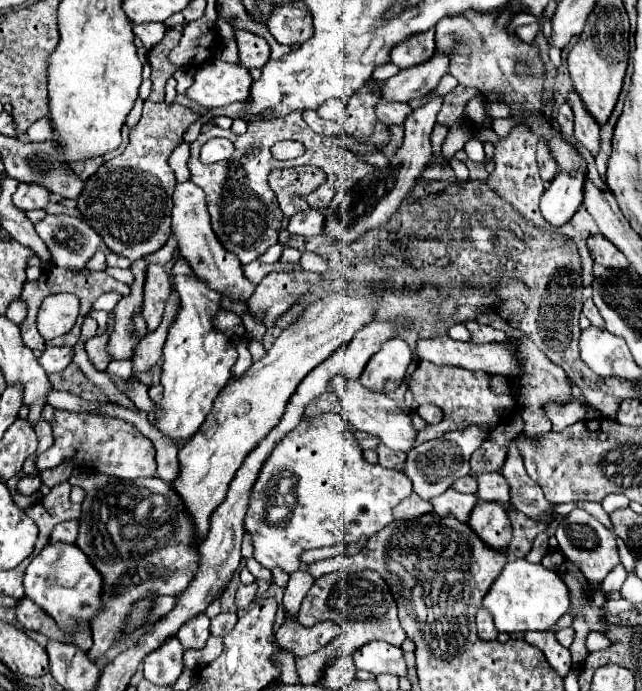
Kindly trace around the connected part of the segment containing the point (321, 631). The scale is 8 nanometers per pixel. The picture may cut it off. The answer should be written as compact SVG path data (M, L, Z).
M287 617L277 631L277 643L295 655L307 655L325 647L337 635L333 621L321 621L313 627L303 627L295 617Z

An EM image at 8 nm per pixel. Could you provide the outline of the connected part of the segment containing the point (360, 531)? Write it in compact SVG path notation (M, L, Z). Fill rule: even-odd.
M325 413L321 417L315 417L311 421L305 421L301 419L301 423L293 429L293 433L289 433L271 453L271 457L267 459L265 467L261 469L261 475L253 487L253 501L249 505L249 511L245 515L245 529L253 535L253 547L255 547L255 561L267 569L275 569L275 567L283 567L285 571L295 571L301 563L299 563L299 555L307 549L317 549L317 547L329 547L329 545L339 545L339 543L357 543L359 539L371 539L377 531L381 531L385 525L389 525L393 521L393 507L397 503L401 503L405 497L409 497L413 491L413 485L409 483L409 479L401 473L401 471L391 471L391 469L385 469L381 465L371 465L363 459L363 451L355 439L355 435L349 431L349 425L345 423L345 419L341 415L335 415L335 413ZM275 497L295 497L295 503L289 507L279 507L275 503Z

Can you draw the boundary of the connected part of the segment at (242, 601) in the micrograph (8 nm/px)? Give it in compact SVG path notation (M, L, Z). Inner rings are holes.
M253 581L253 583L249 583L249 585L241 585L241 587L237 589L237 607L243 609L243 607L247 607L249 603L253 603L255 593L257 593L257 581Z

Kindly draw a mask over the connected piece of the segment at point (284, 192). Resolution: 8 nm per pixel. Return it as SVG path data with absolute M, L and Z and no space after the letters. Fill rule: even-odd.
M295 167L295 169L277 169L269 175L269 185L275 191L281 211L285 217L293 217L303 209L305 195L315 191L325 181L323 171L315 167Z

